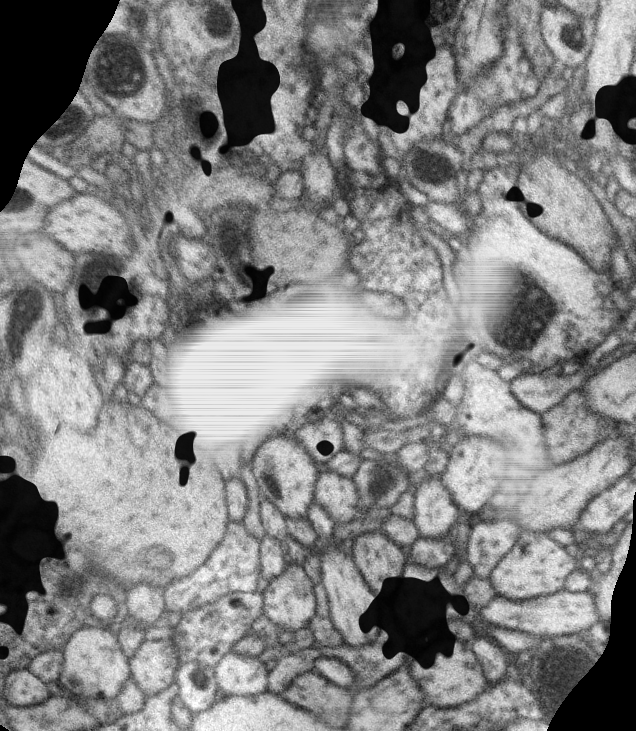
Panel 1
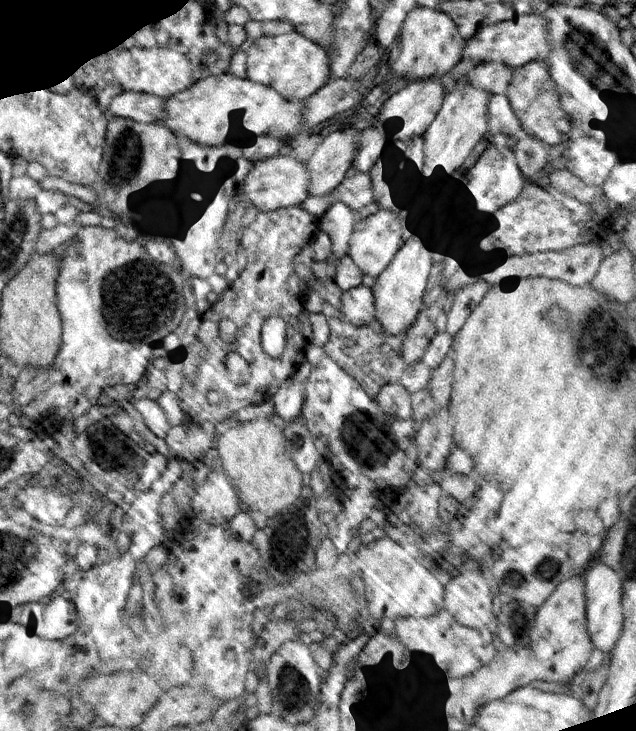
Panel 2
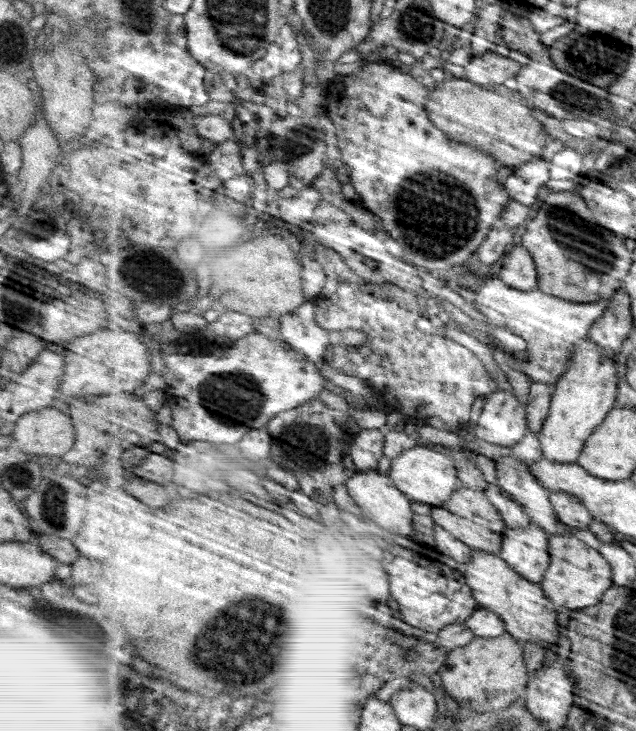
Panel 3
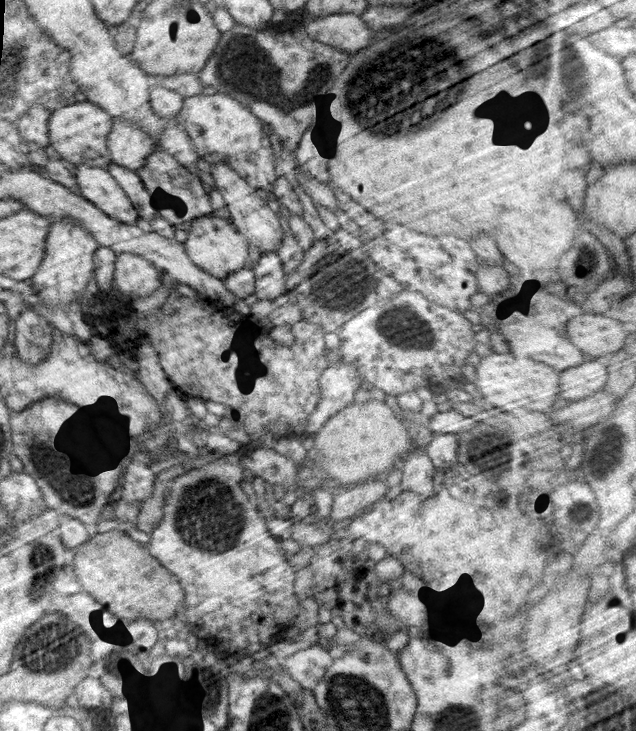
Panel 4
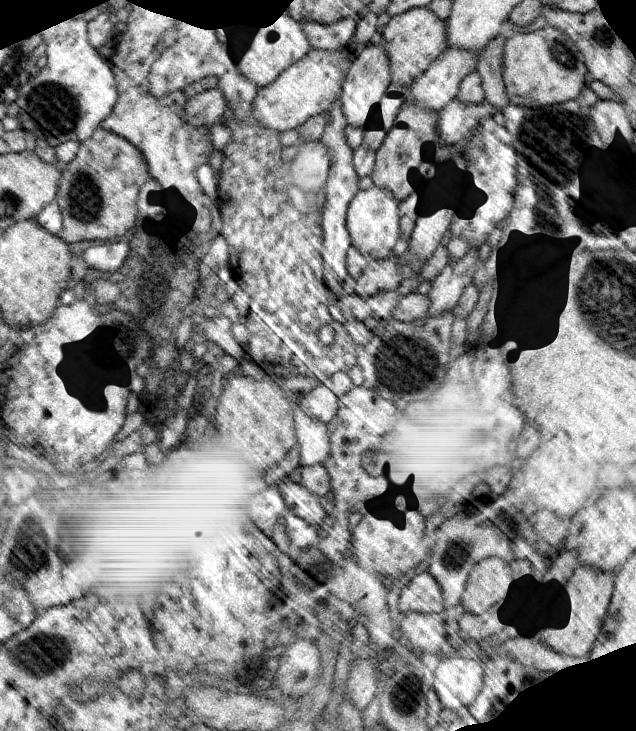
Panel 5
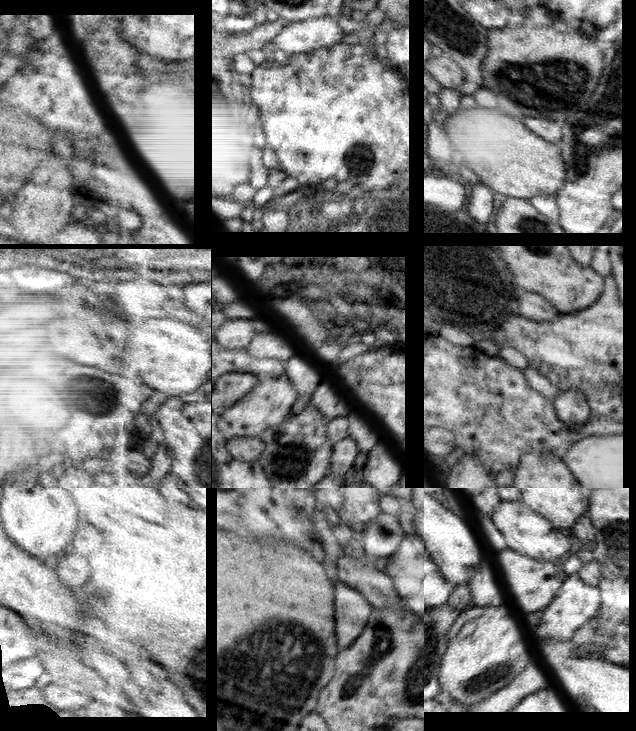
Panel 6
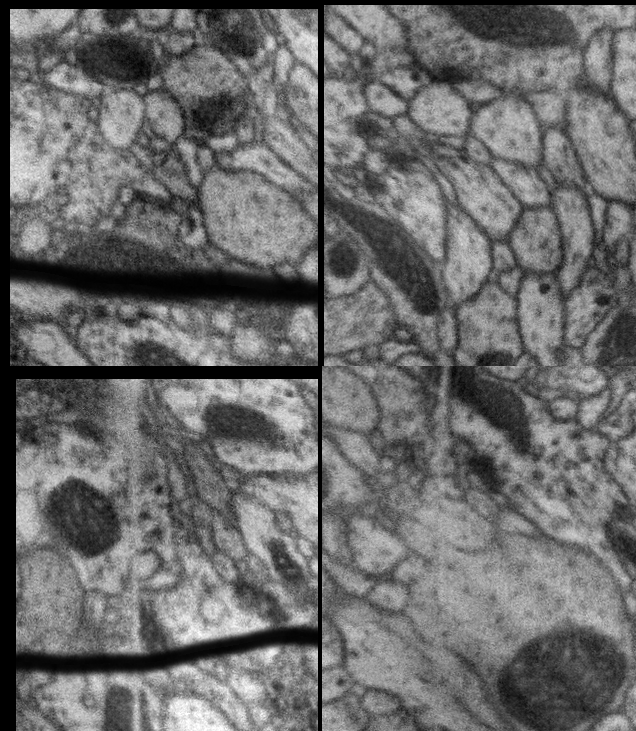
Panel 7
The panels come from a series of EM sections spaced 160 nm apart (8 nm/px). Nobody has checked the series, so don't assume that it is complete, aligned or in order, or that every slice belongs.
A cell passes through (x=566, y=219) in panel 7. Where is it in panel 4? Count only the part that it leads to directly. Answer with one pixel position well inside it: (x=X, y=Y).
(x=97, y=187)

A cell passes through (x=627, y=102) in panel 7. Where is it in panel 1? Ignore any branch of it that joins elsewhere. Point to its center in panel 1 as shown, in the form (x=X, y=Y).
(x=539, y=567)

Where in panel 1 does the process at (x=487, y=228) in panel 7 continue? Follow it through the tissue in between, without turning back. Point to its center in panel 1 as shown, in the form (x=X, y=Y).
(x=380, y=561)

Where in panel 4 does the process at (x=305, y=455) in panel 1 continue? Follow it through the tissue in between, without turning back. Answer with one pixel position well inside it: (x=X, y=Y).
(x=260, y=226)

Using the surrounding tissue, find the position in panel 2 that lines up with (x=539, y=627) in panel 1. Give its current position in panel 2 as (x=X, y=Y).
(x=326, y=14)

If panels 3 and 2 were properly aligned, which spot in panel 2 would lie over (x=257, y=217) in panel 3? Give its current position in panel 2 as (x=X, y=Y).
(x=204, y=467)

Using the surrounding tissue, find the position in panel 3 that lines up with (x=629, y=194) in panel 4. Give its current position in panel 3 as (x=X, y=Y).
(x=25, y=569)

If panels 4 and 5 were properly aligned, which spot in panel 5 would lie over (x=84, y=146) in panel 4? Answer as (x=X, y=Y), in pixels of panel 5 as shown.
(x=393, y=52)

